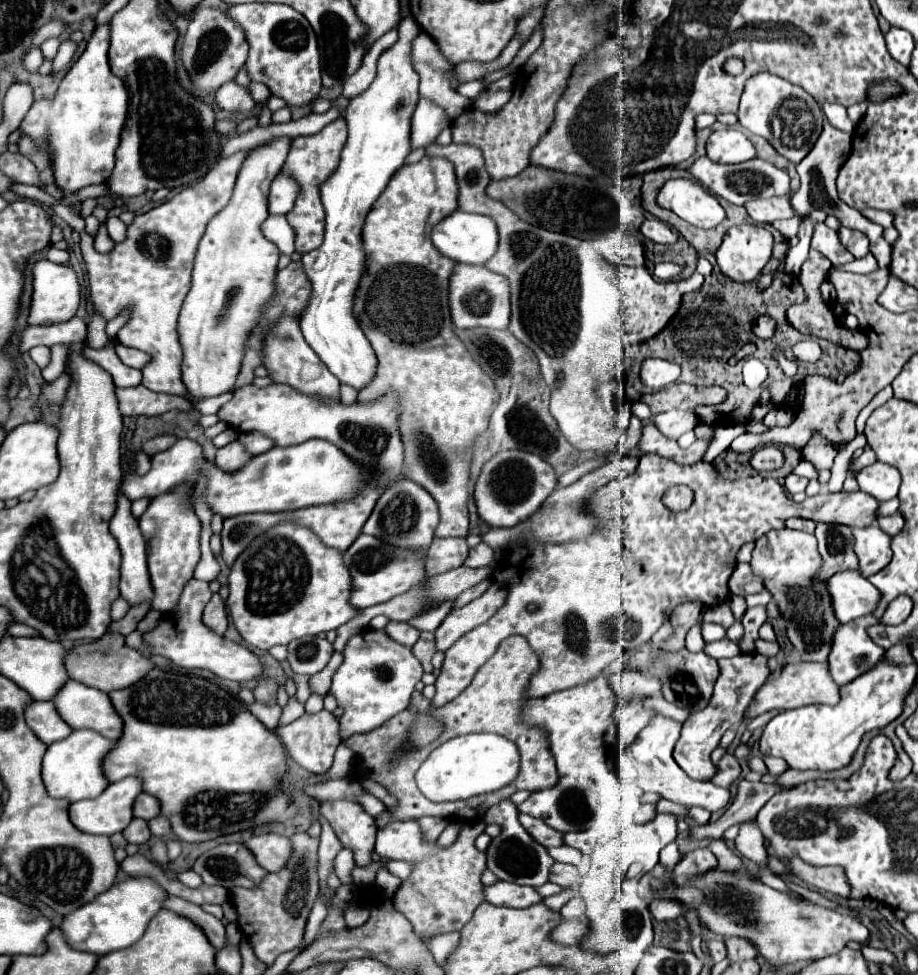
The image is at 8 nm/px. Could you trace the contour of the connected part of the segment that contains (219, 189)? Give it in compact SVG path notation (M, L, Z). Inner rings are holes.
M240 150L214 166L196 186L188 186L168 202L152 208L146 214L138 214L128 226L128 238L116 244L112 252L98 254L93 238L85 232L85 221L67 205L56 205L52 209L69 226L80 233L80 248L88 266L92 302L96 312L104 320L112 320L118 312L128 308L132 314L130 322L118 332L118 340L124 346L144 350L152 354L152 362L142 368L142 384L152 392L166 392L184 396L186 388L180 384L180 362L182 346L178 340L178 314L182 302L190 290L192 262L196 246L206 230L206 224L216 216L230 200L236 176L242 168L250 150Z

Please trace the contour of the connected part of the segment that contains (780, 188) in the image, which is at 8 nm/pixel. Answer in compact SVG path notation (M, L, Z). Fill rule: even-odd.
M702 156L688 168L688 172L704 188L708 188L714 196L720 196L720 198L724 198L724 200L728 200L730 204L736 204L736 206L744 206L746 202L750 202L754 198L786 196L786 194L792 192L788 174L784 170L776 168L772 162L766 162L762 158L754 158L754 160L742 162L742 164L714 164L706 156Z

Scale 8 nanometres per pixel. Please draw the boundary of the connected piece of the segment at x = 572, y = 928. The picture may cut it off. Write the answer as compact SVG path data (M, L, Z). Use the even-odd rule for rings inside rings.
M582 918L574 920L562 920L558 928L552 930L552 940L558 944L580 944L588 934L588 924Z

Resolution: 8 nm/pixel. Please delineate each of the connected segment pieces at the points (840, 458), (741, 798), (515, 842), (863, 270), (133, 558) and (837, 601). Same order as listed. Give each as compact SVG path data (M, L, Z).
M856 434L856 438L852 442L843 445L839 448L837 457L834 460L833 468L831 469L831 477L828 483L830 492L839 492L843 488L843 483L848 475L848 464L850 457L858 448L866 446L866 436L864 434Z
M740 780L738 782L738 790L730 802L730 806L726 808L726 812L716 820L710 822L706 826L698 826L692 830L692 838L694 840L712 840L712 838L722 838L724 830L728 830L734 824L740 824L744 820L756 818L758 810L774 796L782 792L782 788L778 784L764 784L764 782L748 782L748 780Z
M504 800L490 808L484 816L484 822L494 822L502 826L502 834L494 838L488 846L488 868L498 876L498 880L518 882L522 886L542 886L544 882L548 882L548 874L554 860L542 844L538 844L530 834L526 834L526 830L518 822L518 810L512 802Z
M868 254L868 256L864 256L862 260L854 260L854 262L844 264L844 266L832 266L831 269L842 269L849 272L858 272L858 274L870 274L870 272L874 272L876 268L878 268L876 260L872 258L872 254Z
M118 490L118 502L116 502L116 512L110 520L110 532L116 538L122 554L122 564L120 564L120 594L130 602L138 604L144 600L152 600L152 584L148 578L148 568L146 568L146 542L142 538L142 532L138 528L138 520L130 512L130 500Z
M858 570L834 574L828 580L828 590L832 594L834 614L842 624L872 614L880 600L878 588L872 586Z

